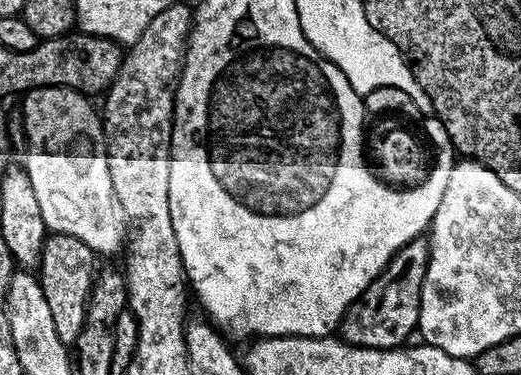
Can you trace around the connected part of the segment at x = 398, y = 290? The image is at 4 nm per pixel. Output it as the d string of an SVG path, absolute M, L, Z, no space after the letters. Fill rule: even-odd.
M424 236L421 238L412 239L412 241L406 244L404 248L398 250L397 253L394 254L389 264L386 265L385 268L382 270L381 275L378 276L376 280L374 280L372 284L368 286L368 288L364 291L361 297L356 302L354 302L353 305L346 310L346 314L342 319L342 321L339 323L339 329L338 329L342 340L358 347L384 348L385 350L397 349L399 346L403 345L409 339L407 337L410 334L413 335L418 327L419 314L420 314L420 296L422 295L423 292L424 276L427 274L427 264L429 255L430 255L429 239Z

